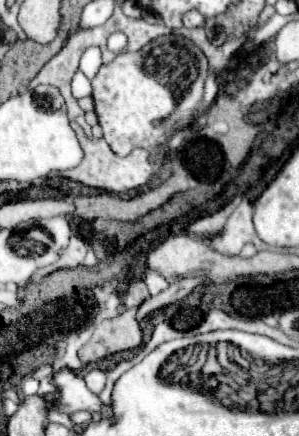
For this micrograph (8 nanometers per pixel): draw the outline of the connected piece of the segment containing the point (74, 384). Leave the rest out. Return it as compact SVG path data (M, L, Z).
M64 368L64 370L56 372L54 374L54 384L58 386L58 392L60 392L60 398L56 402L56 408L60 412L70 416L78 410L88 410L88 412L100 414L104 418L110 416L110 406L102 406L98 396L88 390L84 378L74 374L72 370Z

